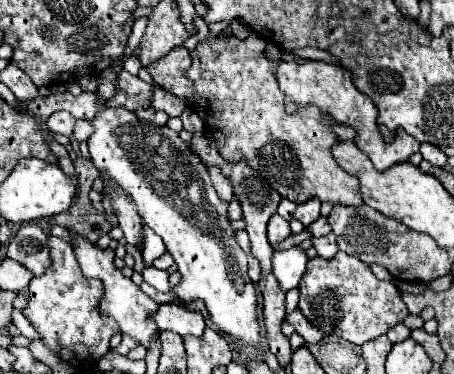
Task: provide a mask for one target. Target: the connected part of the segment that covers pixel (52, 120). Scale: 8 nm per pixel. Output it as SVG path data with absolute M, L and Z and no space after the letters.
M55 112L49 116L47 120L47 126L53 134L63 134L63 136L71 136L73 132L73 124L75 124L75 118L69 114L69 112Z

